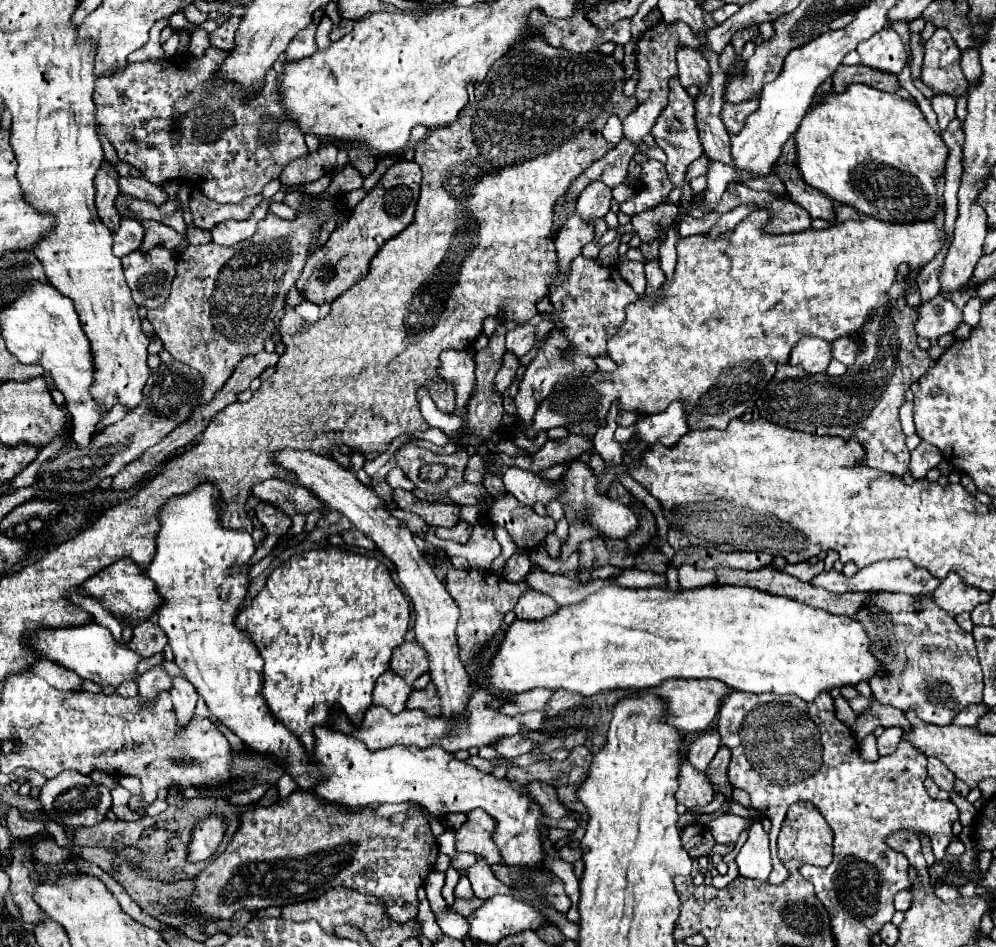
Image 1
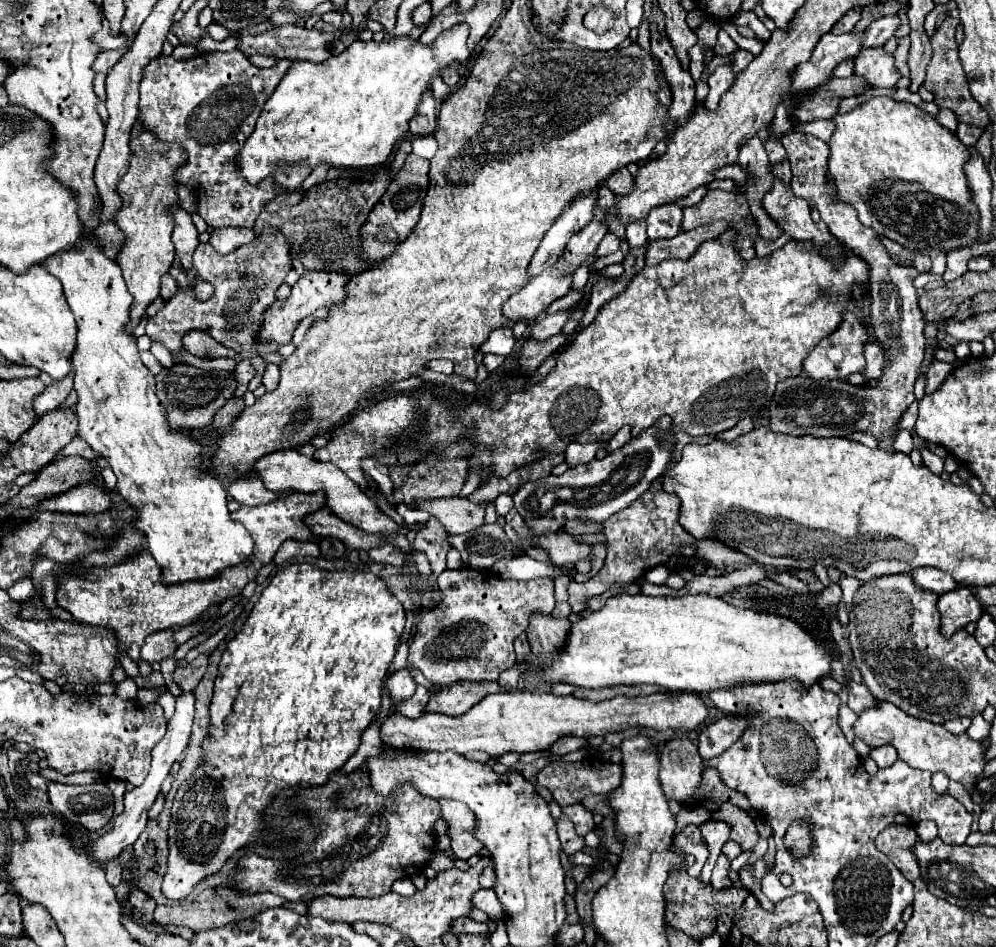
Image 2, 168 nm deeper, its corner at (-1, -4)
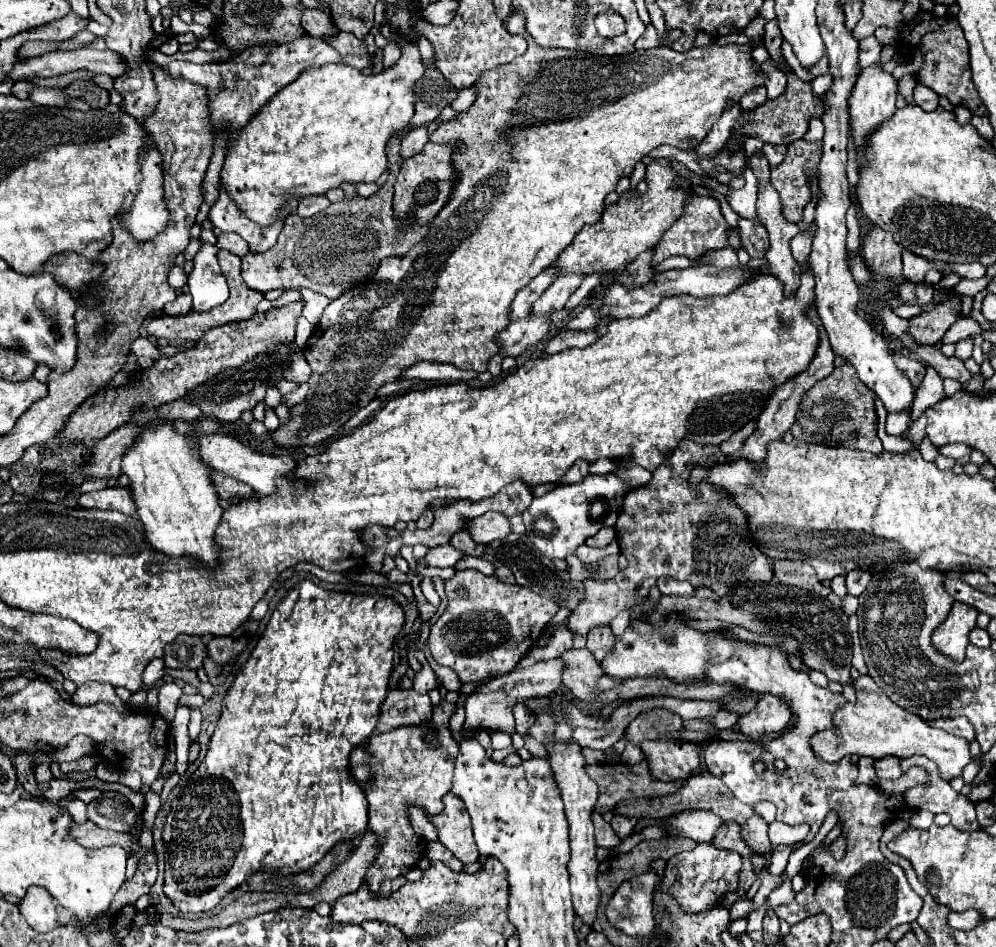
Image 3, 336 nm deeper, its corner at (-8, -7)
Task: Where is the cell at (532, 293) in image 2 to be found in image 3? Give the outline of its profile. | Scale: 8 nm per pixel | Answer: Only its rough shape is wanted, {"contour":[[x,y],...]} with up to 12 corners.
{"contour":[[548,317],[510,321],[496,335],[502,357],[542,341]]}

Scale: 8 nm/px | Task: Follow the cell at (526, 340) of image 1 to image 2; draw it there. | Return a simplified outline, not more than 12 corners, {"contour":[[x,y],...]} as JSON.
{"contour":[[553,314],[535,324],[529,340],[543,342],[561,332],[567,314]]}

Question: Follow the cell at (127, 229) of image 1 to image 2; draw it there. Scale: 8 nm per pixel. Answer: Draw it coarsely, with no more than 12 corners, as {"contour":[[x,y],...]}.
{"contour":[[103,222],[97,236],[105,256],[115,260],[125,234],[115,222]]}

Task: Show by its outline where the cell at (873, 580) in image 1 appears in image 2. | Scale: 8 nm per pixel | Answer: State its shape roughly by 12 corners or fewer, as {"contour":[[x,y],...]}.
{"contour":[[933,568],[905,572],[917,588],[945,594],[957,588],[949,574]]}

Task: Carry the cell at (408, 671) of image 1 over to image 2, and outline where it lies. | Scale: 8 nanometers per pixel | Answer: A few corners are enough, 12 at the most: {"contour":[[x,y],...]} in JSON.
{"contour":[[441,572],[407,666],[449,686],[515,664],[553,580]]}

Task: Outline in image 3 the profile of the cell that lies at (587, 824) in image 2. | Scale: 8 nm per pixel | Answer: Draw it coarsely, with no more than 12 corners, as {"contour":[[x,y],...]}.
{"contour":[[594,813],[596,845],[614,849],[622,843],[600,813]]}

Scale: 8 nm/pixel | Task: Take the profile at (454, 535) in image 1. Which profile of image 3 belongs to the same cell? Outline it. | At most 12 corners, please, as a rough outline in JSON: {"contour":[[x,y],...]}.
{"contour":[[526,535],[488,545],[484,559],[516,583],[576,609],[584,585],[544,557]]}

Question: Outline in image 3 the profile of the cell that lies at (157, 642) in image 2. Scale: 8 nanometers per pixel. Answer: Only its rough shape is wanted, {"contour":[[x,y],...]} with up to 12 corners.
{"contour":[[198,635],[176,637],[166,645],[166,667],[196,671],[208,657]]}

